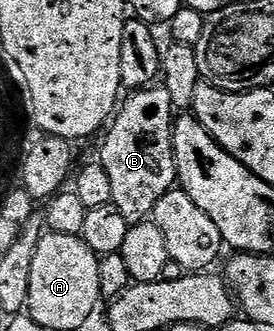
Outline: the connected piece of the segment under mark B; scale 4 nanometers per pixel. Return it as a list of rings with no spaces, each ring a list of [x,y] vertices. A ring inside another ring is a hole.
[[[153,84],[148,88],[133,91],[127,101],[121,103],[113,120],[109,123],[104,142],[98,156],[111,179],[112,200],[120,210],[125,220],[133,226],[147,221],[154,213],[154,208],[160,198],[171,191],[177,183],[175,174],[175,154],[172,150],[173,121],[176,109],[169,97],[166,87],[161,84]]]

